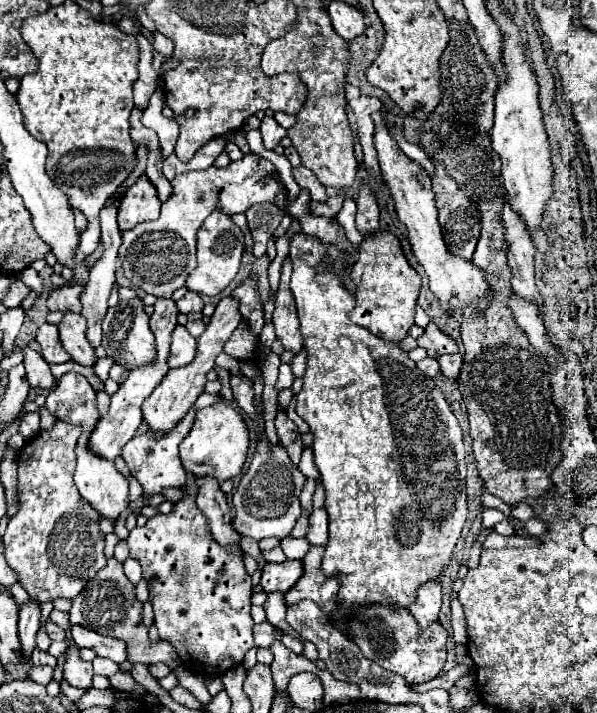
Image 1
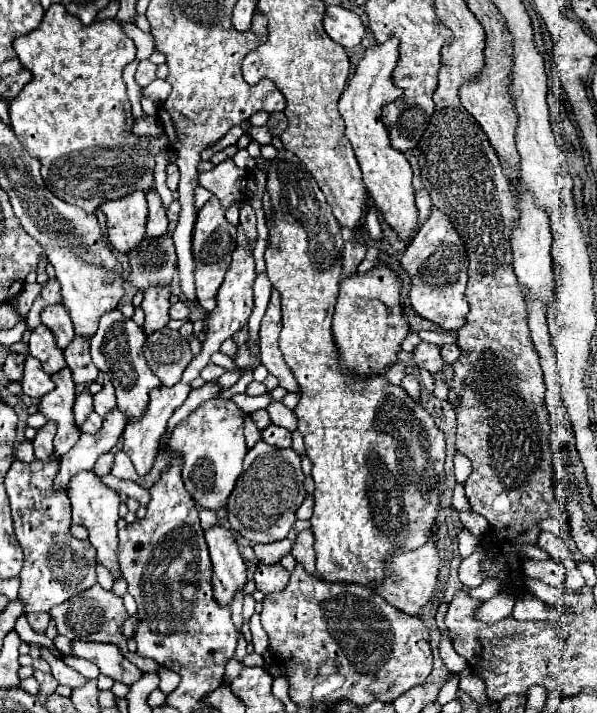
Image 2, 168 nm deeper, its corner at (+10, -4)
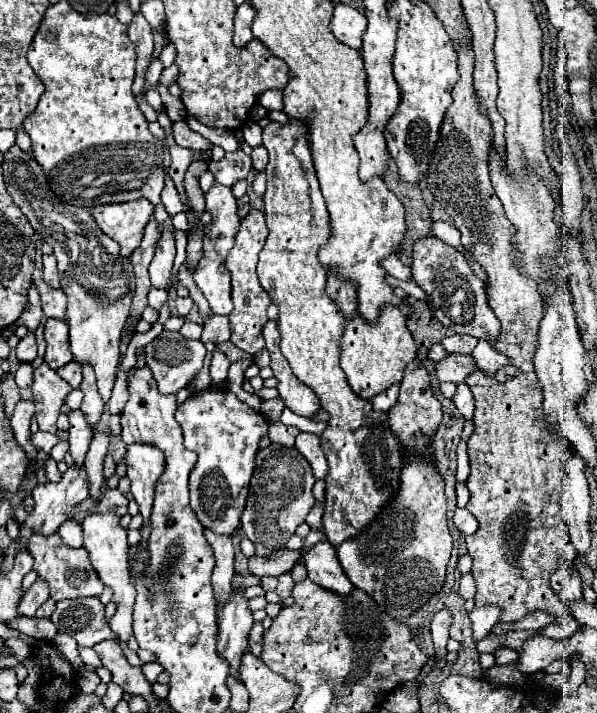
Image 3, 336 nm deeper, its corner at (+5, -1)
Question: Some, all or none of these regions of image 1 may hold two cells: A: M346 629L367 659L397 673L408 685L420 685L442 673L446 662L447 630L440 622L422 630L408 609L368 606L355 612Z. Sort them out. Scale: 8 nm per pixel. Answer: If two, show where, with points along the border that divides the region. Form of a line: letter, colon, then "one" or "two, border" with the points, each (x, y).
A: one

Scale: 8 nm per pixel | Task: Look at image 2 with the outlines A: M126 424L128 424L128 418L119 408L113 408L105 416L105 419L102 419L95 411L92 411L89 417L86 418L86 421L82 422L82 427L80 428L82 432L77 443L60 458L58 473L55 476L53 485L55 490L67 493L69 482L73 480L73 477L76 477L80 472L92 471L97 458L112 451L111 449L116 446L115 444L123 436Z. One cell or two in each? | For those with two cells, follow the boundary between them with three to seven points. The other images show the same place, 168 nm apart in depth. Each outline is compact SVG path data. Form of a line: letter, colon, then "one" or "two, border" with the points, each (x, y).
A: two, border (104, 419), (101, 422), (101, 428), (95, 433), (81, 432)

